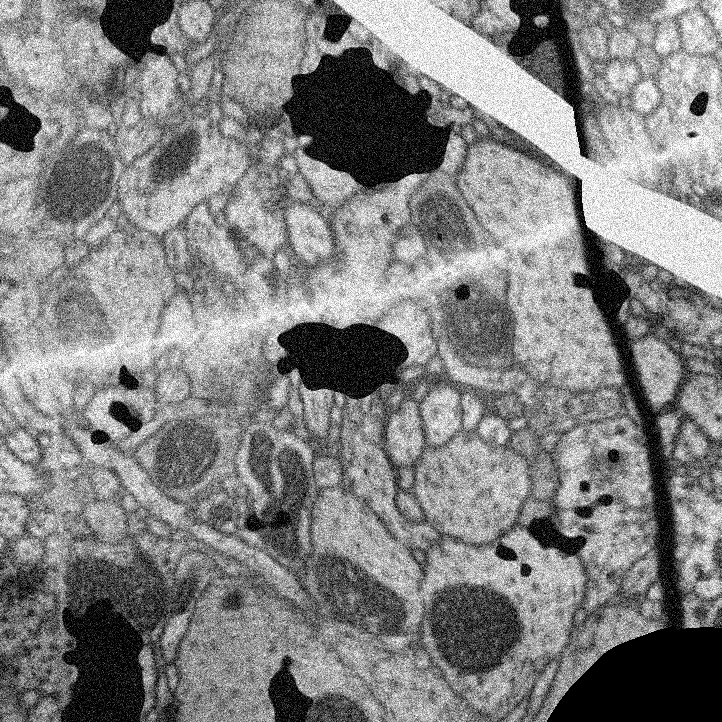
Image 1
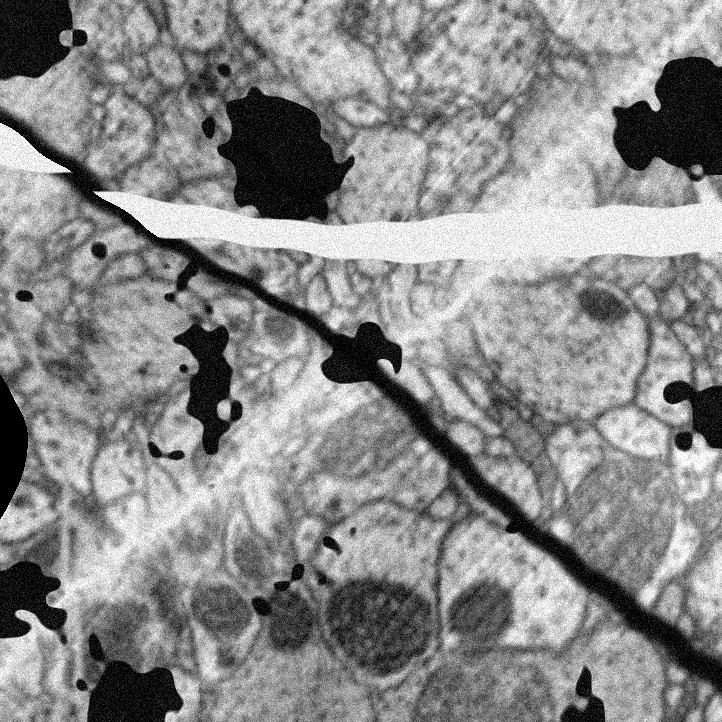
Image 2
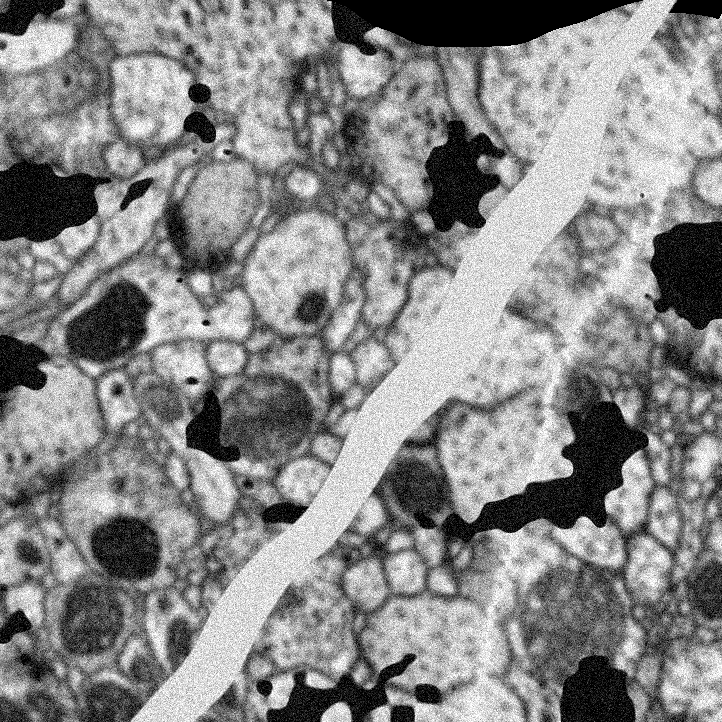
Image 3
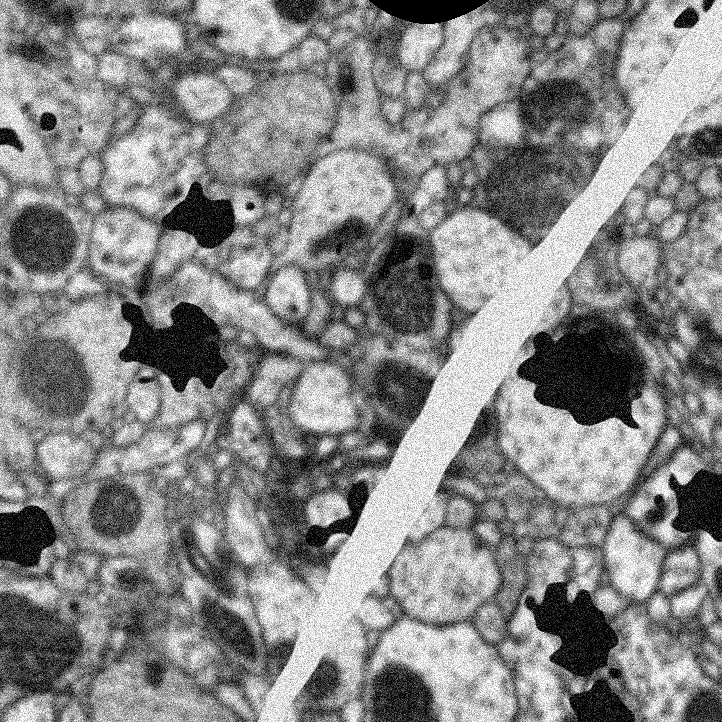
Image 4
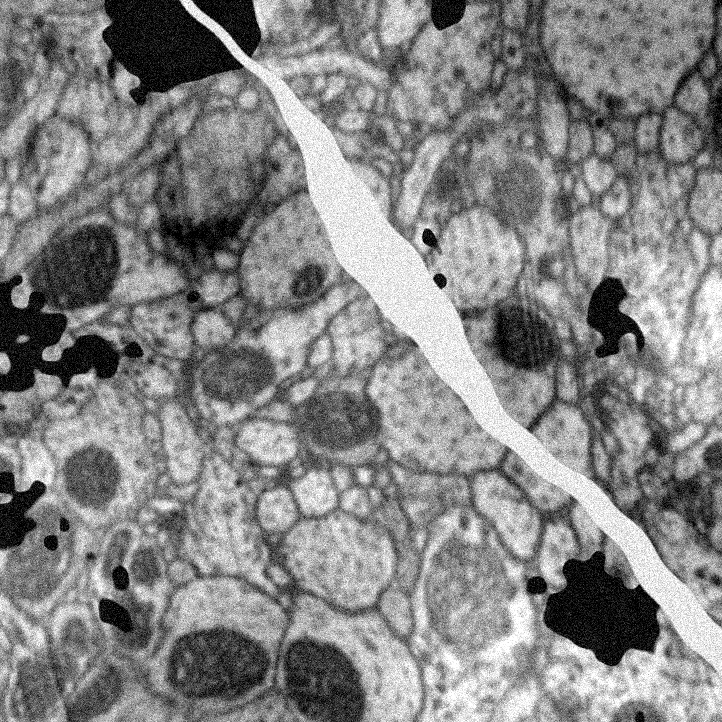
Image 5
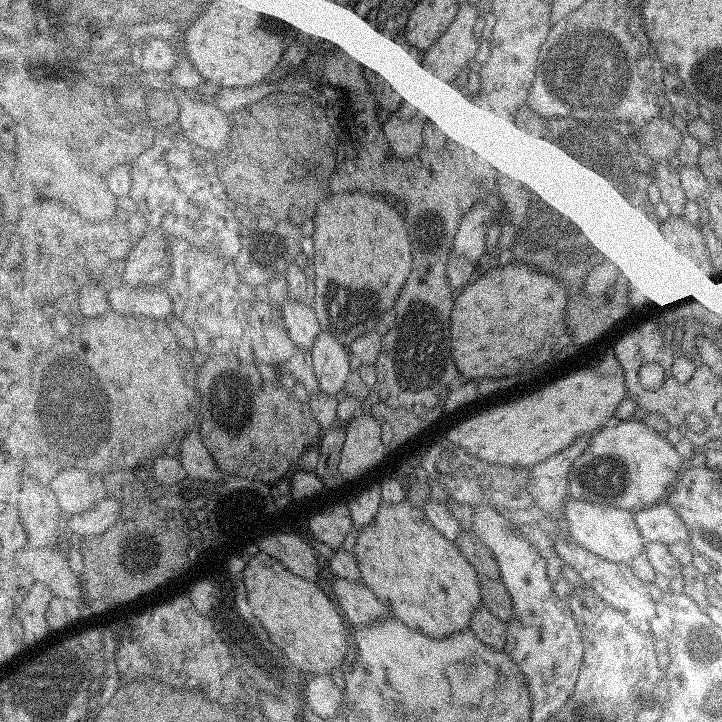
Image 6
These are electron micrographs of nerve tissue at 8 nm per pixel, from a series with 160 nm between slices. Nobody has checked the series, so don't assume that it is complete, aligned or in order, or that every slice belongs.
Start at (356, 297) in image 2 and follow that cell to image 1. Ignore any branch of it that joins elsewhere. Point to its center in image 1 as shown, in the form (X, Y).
(167, 186)

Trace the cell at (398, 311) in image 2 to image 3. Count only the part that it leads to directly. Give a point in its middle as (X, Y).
(339, 332)

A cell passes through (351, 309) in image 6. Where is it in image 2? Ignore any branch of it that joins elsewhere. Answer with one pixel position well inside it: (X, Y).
(380, 192)

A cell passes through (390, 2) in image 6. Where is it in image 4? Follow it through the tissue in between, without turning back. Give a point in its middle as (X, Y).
(393, 81)

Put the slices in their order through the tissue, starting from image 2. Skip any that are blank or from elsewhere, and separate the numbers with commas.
2, 3, 5, 1, 4, 6

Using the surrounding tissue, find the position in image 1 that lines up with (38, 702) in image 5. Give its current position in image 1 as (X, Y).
(196, 581)

